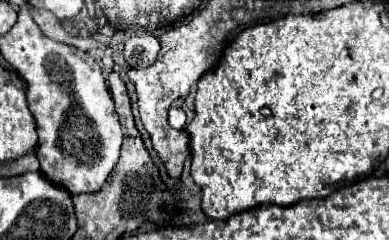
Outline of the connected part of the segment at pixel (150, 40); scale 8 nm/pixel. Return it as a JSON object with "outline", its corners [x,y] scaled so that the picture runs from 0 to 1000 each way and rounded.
{"outline":[[[393,142],[342,150],[321,175],[321,250],[337,283],[393,275],[409,225],[409,167]]]}

